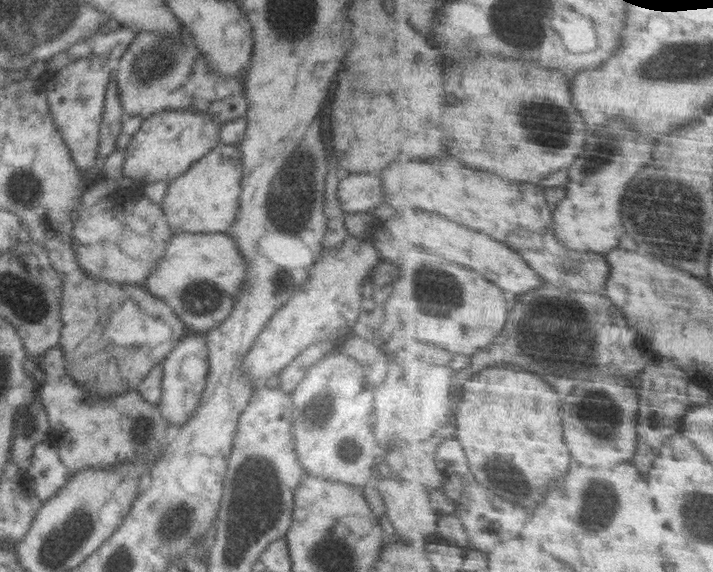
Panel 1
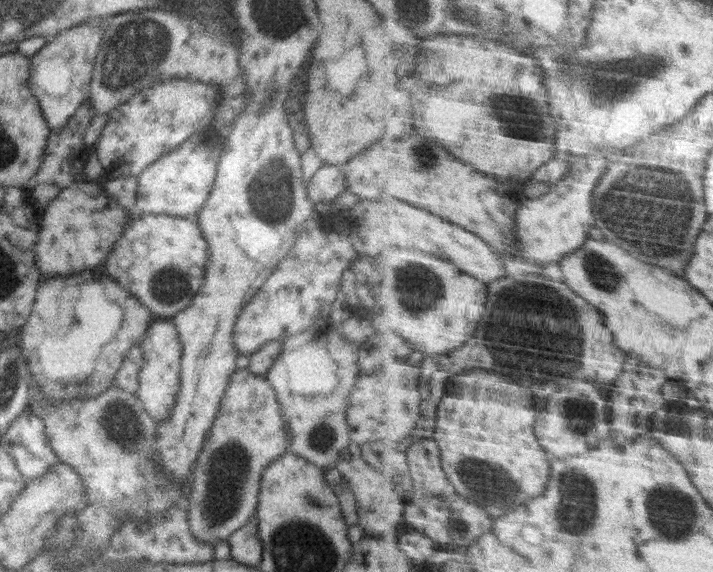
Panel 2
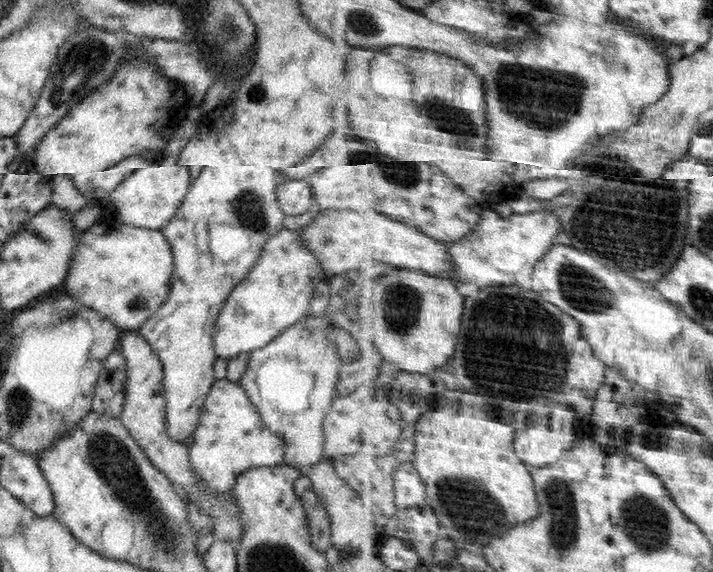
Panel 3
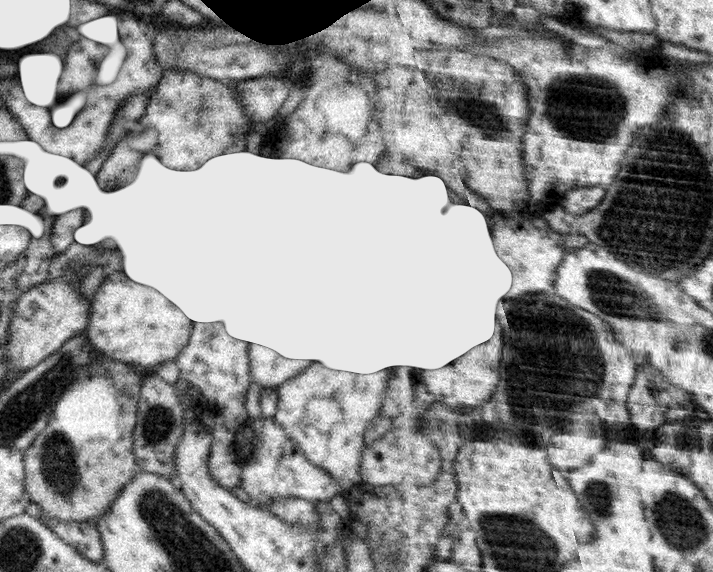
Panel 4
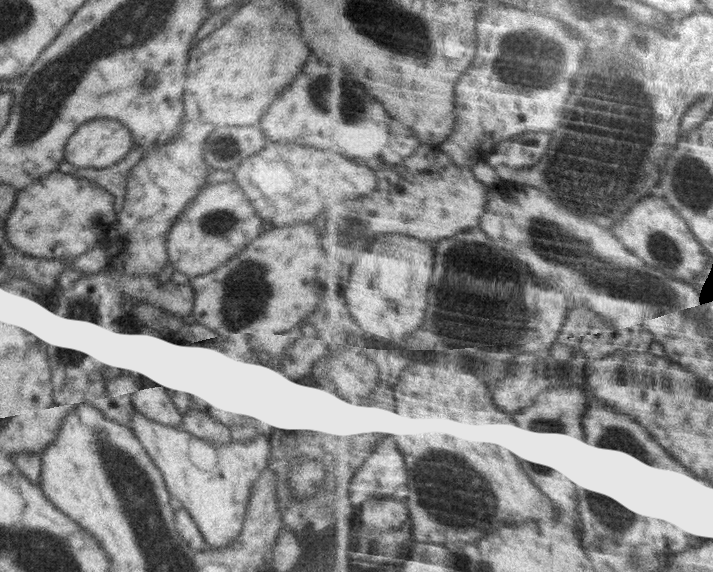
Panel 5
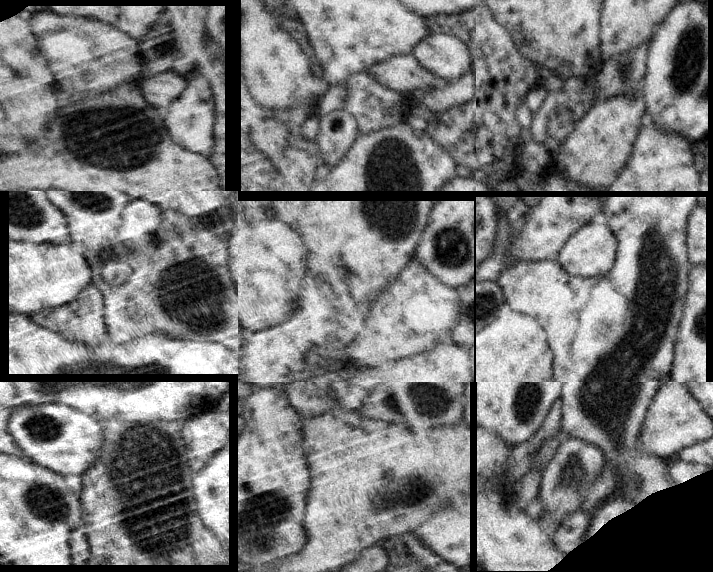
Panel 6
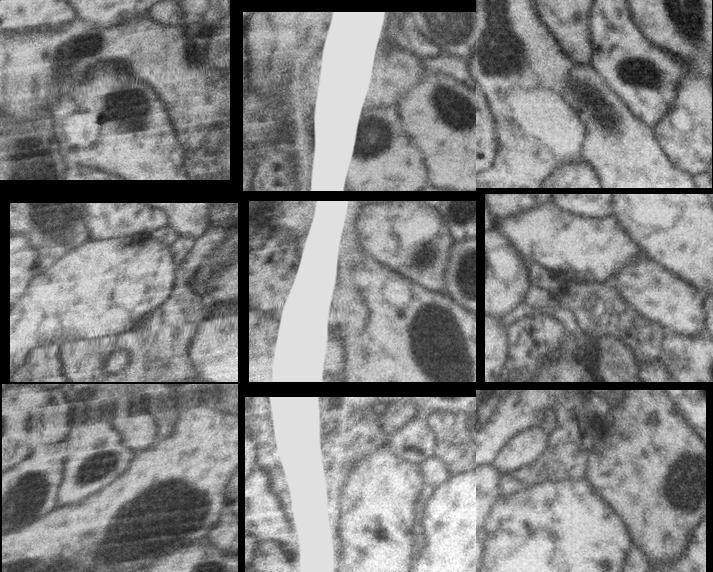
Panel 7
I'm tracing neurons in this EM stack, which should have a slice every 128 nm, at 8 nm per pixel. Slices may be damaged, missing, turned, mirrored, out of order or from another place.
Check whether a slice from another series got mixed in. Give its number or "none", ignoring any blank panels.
none

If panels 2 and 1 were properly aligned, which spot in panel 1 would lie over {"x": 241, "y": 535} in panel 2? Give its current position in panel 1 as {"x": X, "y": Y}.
{"x": 270, "y": 550}

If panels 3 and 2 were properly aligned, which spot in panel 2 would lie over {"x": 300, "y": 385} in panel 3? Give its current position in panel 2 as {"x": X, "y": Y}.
{"x": 321, "y": 372}

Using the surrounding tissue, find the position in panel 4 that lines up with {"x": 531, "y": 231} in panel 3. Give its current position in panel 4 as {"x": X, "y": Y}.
{"x": 558, "y": 238}

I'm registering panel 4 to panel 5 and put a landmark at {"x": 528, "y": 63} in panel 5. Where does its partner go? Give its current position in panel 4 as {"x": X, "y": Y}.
{"x": 582, "y": 117}

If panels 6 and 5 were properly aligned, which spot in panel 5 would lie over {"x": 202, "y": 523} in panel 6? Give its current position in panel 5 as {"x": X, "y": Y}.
{"x": 571, "y": 88}

